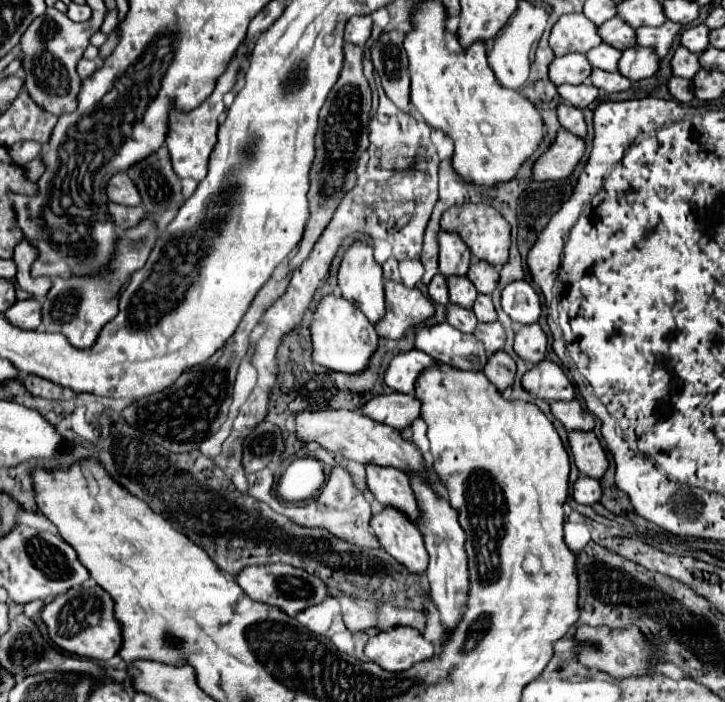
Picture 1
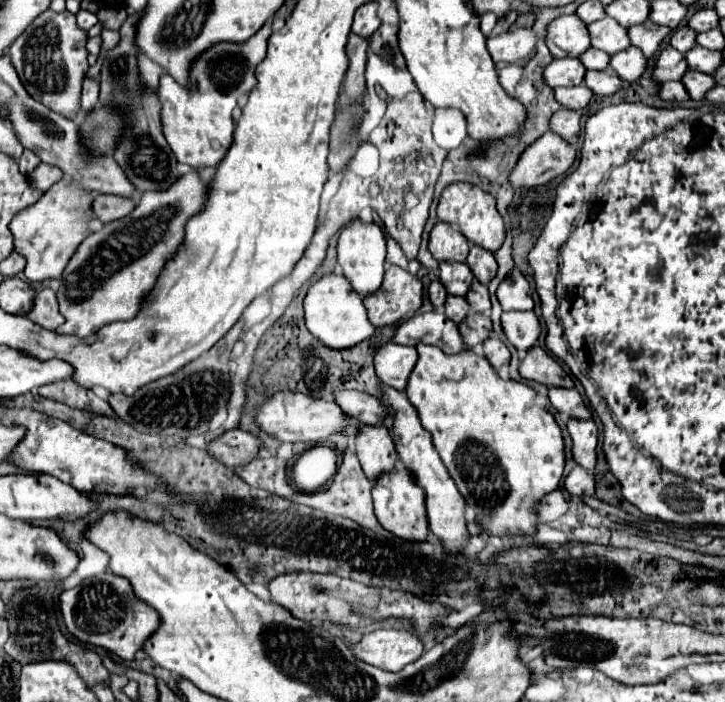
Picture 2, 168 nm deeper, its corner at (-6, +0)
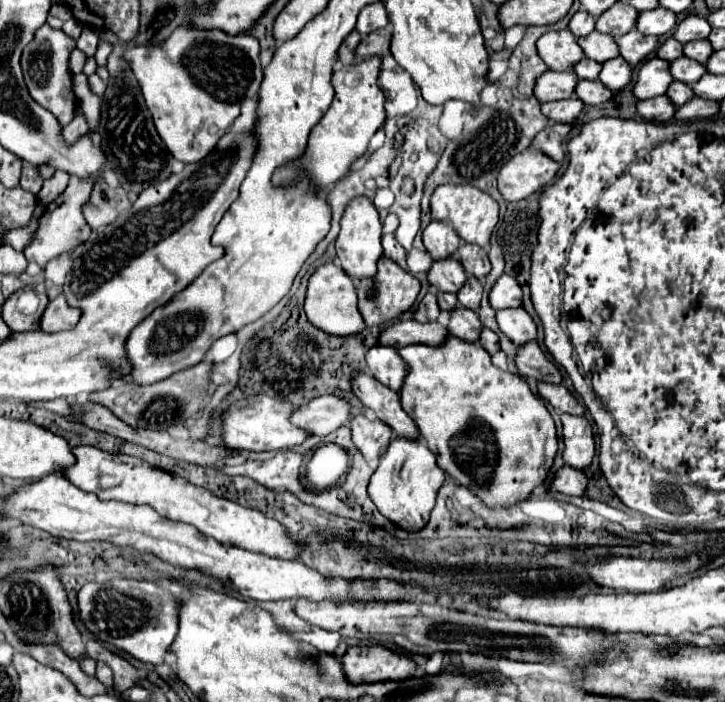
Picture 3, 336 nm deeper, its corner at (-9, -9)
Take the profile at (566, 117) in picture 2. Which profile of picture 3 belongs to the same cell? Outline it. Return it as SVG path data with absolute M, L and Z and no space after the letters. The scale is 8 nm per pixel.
M568 124L548 126L548 128L540 130L540 132L534 136L534 142L530 144L530 148L544 152L546 156L550 156L550 158L556 160L556 162L562 162L564 156L566 156L564 142L566 142L568 132L570 132L570 126L568 126Z

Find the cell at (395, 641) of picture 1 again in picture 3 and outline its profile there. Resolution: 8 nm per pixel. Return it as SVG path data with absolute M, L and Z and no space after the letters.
M378 644L350 646L342 656L342 670L350 682L386 682L414 676L416 662Z

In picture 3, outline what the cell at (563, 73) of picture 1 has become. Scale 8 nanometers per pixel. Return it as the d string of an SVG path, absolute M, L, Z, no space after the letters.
M546 70L542 76L536 78L534 94L540 98L540 102L552 102L552 100L564 100L574 96L576 88L576 74L574 72L554 72Z

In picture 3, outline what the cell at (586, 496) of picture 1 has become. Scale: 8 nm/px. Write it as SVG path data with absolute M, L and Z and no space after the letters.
M562 466L552 478L552 486L568 496L584 496L586 484L586 474L582 470L574 470L572 466Z

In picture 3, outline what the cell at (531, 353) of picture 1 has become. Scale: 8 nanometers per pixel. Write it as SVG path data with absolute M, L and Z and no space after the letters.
M506 308L496 312L496 320L500 330L516 344L522 346L528 340L536 338L536 324L528 316L524 308Z

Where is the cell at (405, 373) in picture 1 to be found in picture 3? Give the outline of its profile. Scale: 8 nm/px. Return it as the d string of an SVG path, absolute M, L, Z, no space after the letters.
M372 346L366 352L366 364L370 374L392 390L400 390L406 376L406 362L390 346Z

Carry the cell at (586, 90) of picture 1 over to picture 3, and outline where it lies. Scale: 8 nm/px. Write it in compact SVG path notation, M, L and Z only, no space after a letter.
M572 96L572 98L566 98L566 100L556 100L556 102L542 104L542 114L546 118L550 118L550 122L572 124L578 118L582 106L584 104L576 96Z

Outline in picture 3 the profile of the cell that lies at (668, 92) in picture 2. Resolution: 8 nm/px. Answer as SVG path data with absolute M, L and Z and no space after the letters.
M658 96L658 98L650 98L650 100L638 100L636 110L648 122L670 122L674 118L676 108L668 98Z

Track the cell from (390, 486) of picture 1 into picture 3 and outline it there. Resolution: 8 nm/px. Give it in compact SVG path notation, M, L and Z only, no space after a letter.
M362 414L352 416L352 442L364 454L366 460L376 460L392 438L392 428L386 426L382 420L368 420Z

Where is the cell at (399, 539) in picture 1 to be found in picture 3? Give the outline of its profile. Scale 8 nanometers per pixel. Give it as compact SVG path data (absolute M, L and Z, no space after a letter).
M392 438L384 454L380 454L378 468L370 478L368 494L386 518L390 518L406 532L418 532L428 522L442 484L444 470L438 466L436 454L422 438Z

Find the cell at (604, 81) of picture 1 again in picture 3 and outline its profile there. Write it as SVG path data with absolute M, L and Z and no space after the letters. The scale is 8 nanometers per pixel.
M578 80L576 84L576 96L584 102L584 104L602 104L606 100L612 98L612 90L608 90L606 86L602 86L602 82L598 80Z

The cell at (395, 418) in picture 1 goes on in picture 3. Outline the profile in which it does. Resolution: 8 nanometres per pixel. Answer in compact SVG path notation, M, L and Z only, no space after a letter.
M318 396L312 402L294 408L294 414L290 414L290 422L294 422L294 426L316 436L334 432L338 426L348 424L350 418L350 404L338 396Z

